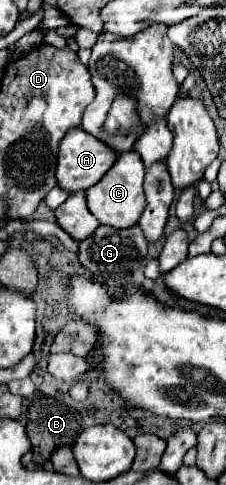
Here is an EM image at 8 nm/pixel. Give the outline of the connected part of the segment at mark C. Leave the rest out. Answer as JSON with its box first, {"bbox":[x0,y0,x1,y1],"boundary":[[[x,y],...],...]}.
{"bbox":[86,150,146,230],"boundary":[[[134,150],[120,154],[114,166],[106,172],[106,176],[98,184],[86,190],[90,212],[98,218],[100,224],[112,226],[116,230],[126,230],[138,224],[138,218],[142,210],[146,208],[146,196],[142,190],[142,182],[144,182],[144,164],[142,164],[140,154],[136,154]]]}

